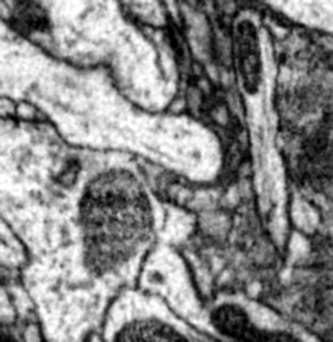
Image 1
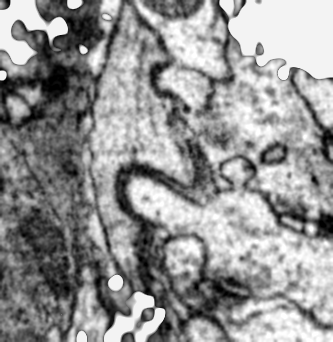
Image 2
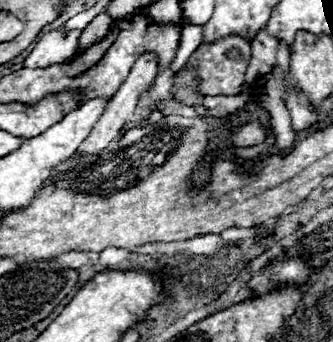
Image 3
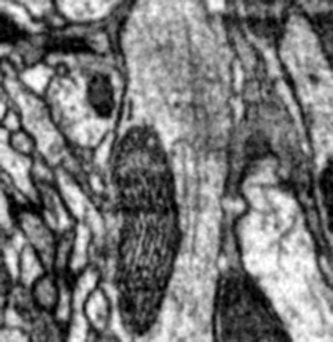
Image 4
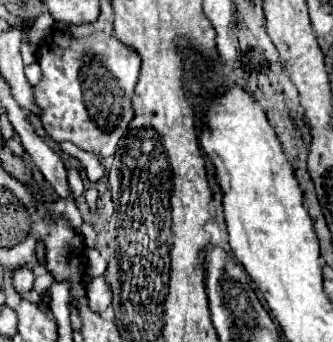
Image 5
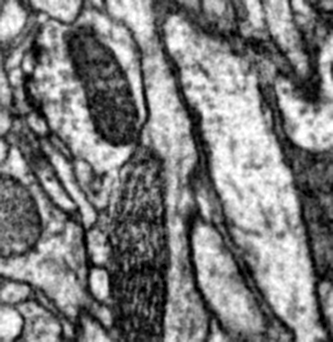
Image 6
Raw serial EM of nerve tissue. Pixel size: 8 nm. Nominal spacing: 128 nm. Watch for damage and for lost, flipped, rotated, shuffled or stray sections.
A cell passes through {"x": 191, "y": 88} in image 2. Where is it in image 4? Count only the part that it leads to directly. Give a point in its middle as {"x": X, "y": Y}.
{"x": 36, "y": 118}

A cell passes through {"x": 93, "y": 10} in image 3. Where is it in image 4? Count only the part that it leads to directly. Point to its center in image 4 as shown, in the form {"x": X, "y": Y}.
{"x": 11, "y": 259}

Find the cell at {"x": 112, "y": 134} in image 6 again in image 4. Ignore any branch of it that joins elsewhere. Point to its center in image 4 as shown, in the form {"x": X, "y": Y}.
{"x": 86, "y": 103}

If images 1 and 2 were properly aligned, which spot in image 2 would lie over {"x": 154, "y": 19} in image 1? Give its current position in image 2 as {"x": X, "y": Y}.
{"x": 187, "y": 322}

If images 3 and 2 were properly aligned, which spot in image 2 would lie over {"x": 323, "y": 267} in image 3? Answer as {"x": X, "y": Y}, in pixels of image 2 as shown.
{"x": 39, "y": 303}

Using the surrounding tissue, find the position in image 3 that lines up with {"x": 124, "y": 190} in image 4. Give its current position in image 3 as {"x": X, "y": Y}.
{"x": 137, "y": 135}

